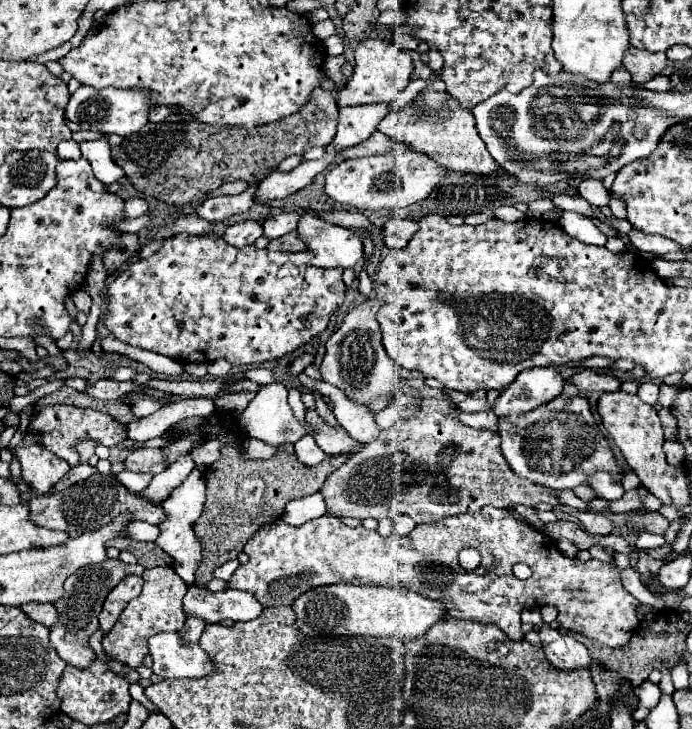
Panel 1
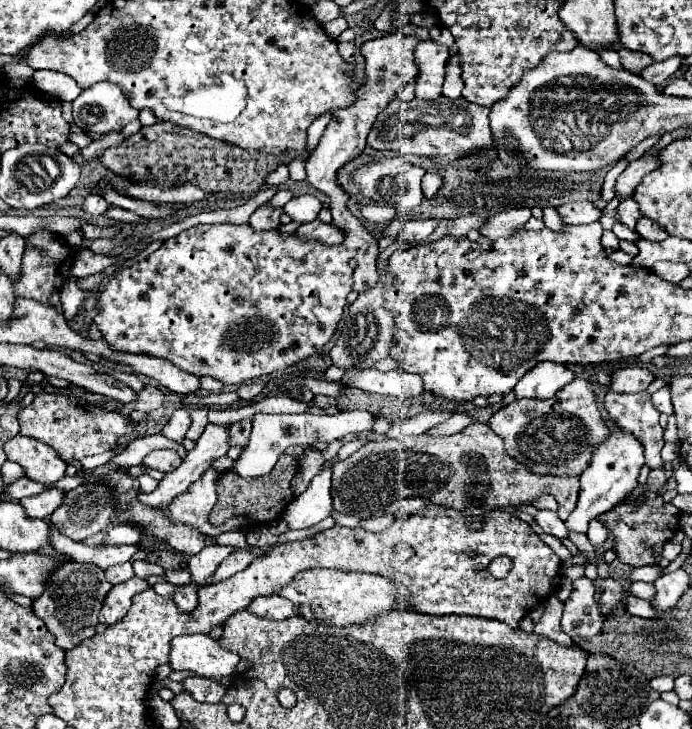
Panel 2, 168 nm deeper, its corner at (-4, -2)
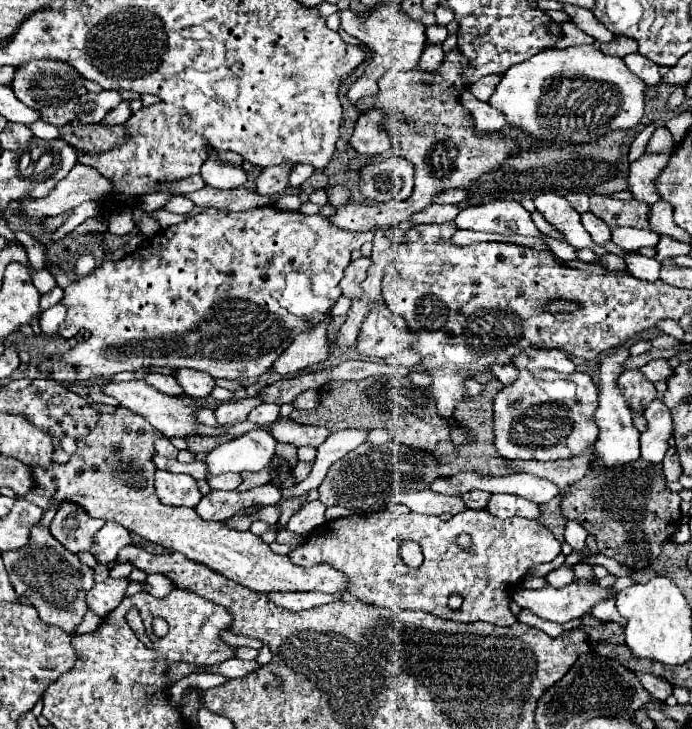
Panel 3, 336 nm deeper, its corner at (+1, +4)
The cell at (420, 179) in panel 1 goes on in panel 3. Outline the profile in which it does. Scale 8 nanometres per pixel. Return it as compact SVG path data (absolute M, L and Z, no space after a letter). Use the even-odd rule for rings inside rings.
M397 156L371 164L361 170L361 194L375 202L407 200L413 192L413 172L415 166Z

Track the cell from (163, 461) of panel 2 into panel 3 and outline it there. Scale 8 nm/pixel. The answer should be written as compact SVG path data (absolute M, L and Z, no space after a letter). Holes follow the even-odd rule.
M159 438L155 442L155 452L165 458L177 458L177 454L179 454L179 450L169 442L169 438Z

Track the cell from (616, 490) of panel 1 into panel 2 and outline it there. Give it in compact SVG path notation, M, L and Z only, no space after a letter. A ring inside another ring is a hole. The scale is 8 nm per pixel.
M614 428L610 432L610 436L594 450L594 456L592 456L588 468L580 476L580 482L582 482L580 500L578 500L578 506L574 508L574 512L564 522L566 528L572 532L578 532L578 534L586 534L588 522L592 518L596 518L602 512L608 512L610 508L620 504L638 486L638 474L640 474L642 466L644 466L644 448L638 442L638 438L634 438L628 432L622 432L620 428Z

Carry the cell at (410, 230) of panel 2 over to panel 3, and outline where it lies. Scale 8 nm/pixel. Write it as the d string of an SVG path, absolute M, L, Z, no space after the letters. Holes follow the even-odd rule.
M431 204L427 206L425 210L421 212L415 212L411 216L411 222L413 224L441 224L441 222L447 222L447 220L453 220L457 216L457 206L439 206L439 204Z

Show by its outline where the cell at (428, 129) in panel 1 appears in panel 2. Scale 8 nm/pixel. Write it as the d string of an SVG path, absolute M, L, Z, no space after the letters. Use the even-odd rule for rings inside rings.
M394 96L394 100L390 100L386 110L374 122L368 136L368 146L374 150L394 150L400 154L418 156L462 156L480 144L490 148L492 134L488 114L490 108L472 104L464 98L450 100L440 96L436 100L414 98L410 102L400 102L400 98Z

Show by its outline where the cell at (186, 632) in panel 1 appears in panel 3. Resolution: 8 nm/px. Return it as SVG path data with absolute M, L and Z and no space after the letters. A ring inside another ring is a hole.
M149 574L145 580L145 592L157 596L157 598L165 598L169 592L173 592L177 586L173 584L173 580L169 580L165 574Z

